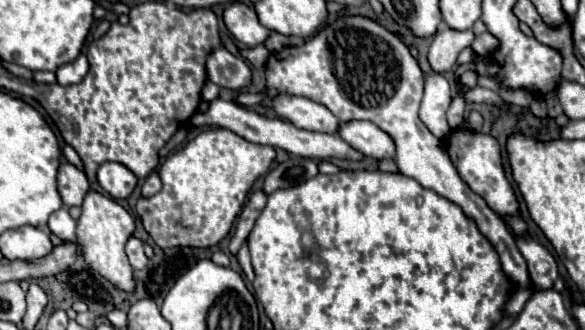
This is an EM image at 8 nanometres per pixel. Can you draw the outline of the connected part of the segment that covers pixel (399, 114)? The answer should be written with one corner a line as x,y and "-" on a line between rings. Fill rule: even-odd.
338,17
302,47
284,47
274,51
266,63
266,81
268,97
274,97
276,93
300,95
322,103
340,121
366,119
386,131
396,143
394,163
398,171
416,179
422,187
432,189
448,201
460,205
498,251
504,273
516,285
532,287
528,285
524,257
504,221
496,217
488,205
484,205
482,197
476,197
476,193
472,193
468,185
456,177
452,161
448,161
448,157
444,157
444,149
440,149
440,139
434,137
420,121
418,109
424,91
424,75
418,61
396,35
366,17

